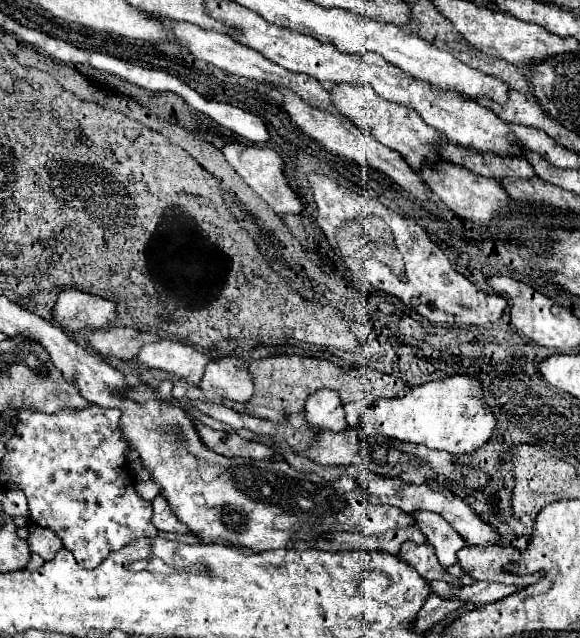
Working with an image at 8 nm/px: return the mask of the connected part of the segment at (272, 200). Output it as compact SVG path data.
M226 143L224 145L224 157L226 161L236 169L236 173L246 181L246 185L250 185L278 215L286 215L286 213L300 213L302 211L302 203L300 199L294 195L294 191L290 189L286 175L284 175L284 161L282 157L274 151L274 149L260 149L256 145L240 145L240 143Z

